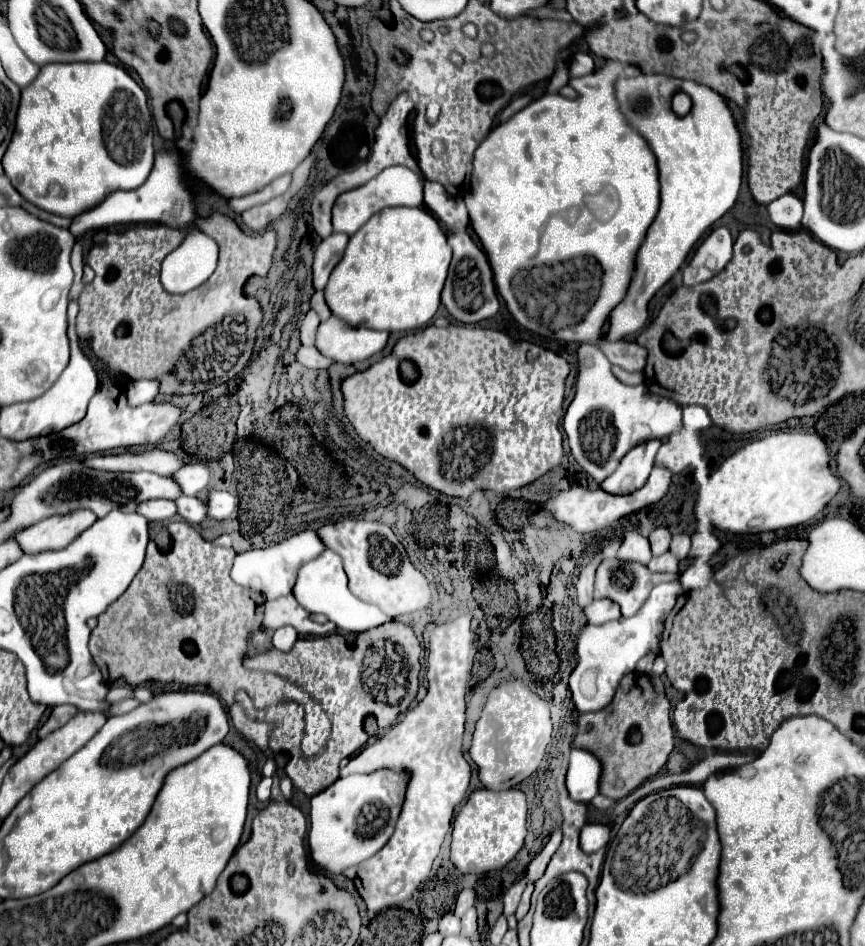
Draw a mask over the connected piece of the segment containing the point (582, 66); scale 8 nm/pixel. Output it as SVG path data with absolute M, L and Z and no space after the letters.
M583 52L573 54L571 60L569 60L569 72L571 72L571 78L583 76L583 74L591 74L593 68L595 68L593 58L591 58L589 54L583 54Z

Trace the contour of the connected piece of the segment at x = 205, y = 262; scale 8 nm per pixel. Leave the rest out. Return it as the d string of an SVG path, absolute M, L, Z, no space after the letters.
M189 228L183 246L175 248L161 266L161 284L171 294L185 294L201 286L217 266L217 244L203 232Z

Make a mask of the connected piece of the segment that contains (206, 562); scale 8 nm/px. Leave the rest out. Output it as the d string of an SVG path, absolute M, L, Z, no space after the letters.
M171 522L169 534L173 540L173 546L169 550L159 550L155 542L149 544L147 560L143 568L139 570L139 576L131 582L127 592L107 608L107 612L99 618L97 628L91 632L89 650L93 660L99 664L103 678L107 682L115 682L117 678L123 678L127 684L141 684L147 680L161 680L161 682L179 682L179 684L205 684L211 686L215 694L219 694L227 706L233 704L233 696L237 690L245 690L257 708L267 708L281 698L295 698L297 702L305 704L307 708L307 730L303 736L303 752L305 756L315 756L323 750L329 734L331 734L331 720L321 710L317 702L313 702L301 688L291 686L283 678L265 672L251 672L243 668L241 660L247 652L247 638L253 630L261 628L263 612L257 616L257 602L251 598L251 590L235 584L231 580L231 566L233 556L237 552L233 548L215 546L189 526L187 522Z

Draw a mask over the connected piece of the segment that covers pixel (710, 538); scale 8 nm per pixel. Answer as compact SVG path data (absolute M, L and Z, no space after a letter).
M697 530L693 536L691 536L693 544L691 544L691 552L689 556L691 558L697 558L697 556L705 556L705 554L715 554L719 548L721 548L721 538L717 536L717 532L713 530L707 530L707 532L701 532Z

